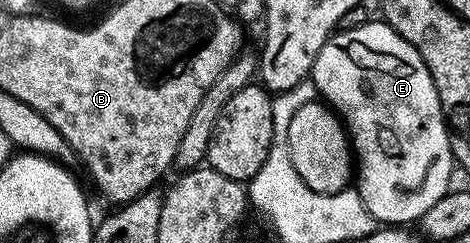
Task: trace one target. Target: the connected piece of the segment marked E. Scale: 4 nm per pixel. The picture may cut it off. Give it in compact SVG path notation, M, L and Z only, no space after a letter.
M369 21L357 29L339 31L332 34L327 44L321 49L321 53L317 53L317 61L313 65L309 79L312 84L315 82L316 89L323 94L320 95L322 102L337 112L339 118L343 121L343 126L347 128L353 148L353 159L357 164L357 183L359 179L357 190L361 201L364 202L365 209L375 220L383 225L411 225L418 221L426 211L433 209L433 205L437 205L437 201L441 201L441 197L447 194L452 186L451 167L453 168L453 160L451 157L451 142L447 136L447 120L443 117L443 106L437 97L433 77L429 73L425 61L421 61L417 49L413 49L413 45L409 45L409 41L402 39L389 24L382 21L376 21L376 23Z

